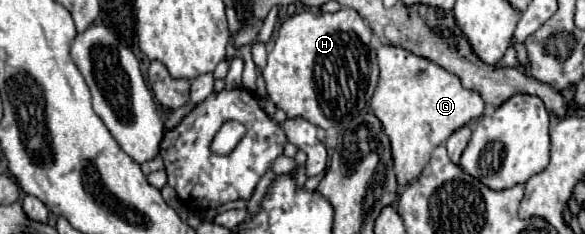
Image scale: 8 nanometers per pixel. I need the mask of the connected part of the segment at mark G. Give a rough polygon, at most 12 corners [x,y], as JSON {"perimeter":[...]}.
{"perimeter":[[381,45],[371,109],[397,181],[483,115],[455,75]]}

